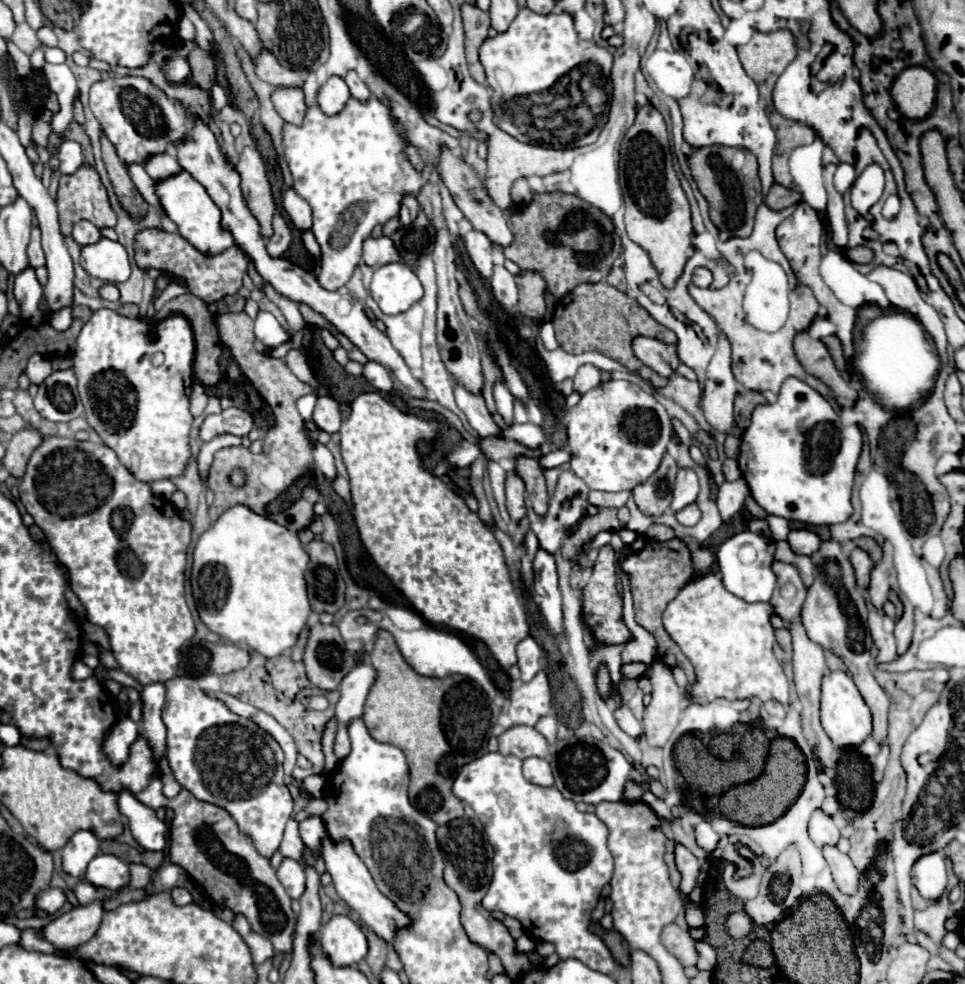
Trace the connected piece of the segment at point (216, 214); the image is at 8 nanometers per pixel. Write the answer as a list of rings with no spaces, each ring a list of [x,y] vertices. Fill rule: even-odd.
[[[182,170],[178,174],[172,174],[172,176],[164,178],[164,180],[158,180],[154,184],[154,192],[156,192],[164,212],[168,214],[168,218],[172,222],[176,222],[176,226],[180,230],[180,236],[184,240],[188,240],[196,250],[220,254],[220,252],[224,252],[226,248],[230,248],[234,244],[232,236],[220,228],[220,210],[218,210],[218,206],[206,194],[204,186],[198,180],[194,180],[188,172]]]

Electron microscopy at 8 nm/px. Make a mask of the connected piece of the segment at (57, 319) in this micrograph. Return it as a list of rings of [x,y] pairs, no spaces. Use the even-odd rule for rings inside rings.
[[[60,308],[60,312],[54,312],[50,316],[50,324],[54,330],[66,330],[72,322],[72,308]]]

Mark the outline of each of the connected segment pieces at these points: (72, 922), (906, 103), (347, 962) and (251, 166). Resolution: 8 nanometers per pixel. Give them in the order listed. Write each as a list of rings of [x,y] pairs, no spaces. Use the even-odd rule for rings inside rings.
[[[102,902],[76,906],[38,930],[38,934],[58,950],[76,950],[98,932],[102,922]]]
[[[910,66],[896,78],[892,100],[898,112],[910,120],[924,120],[936,98],[936,78],[924,66]]]
[[[332,916],[320,930],[322,950],[334,966],[352,966],[368,954],[366,936],[350,916]]]
[[[244,148],[240,152],[240,162],[236,164],[238,174],[242,176],[242,194],[250,212],[260,222],[260,234],[264,238],[272,236],[272,216],[276,204],[272,198],[272,188],[266,176],[266,164],[258,148]]]

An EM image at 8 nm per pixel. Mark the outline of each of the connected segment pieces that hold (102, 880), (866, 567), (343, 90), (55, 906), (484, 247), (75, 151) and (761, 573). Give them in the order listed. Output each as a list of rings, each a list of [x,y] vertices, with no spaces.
[[[98,854],[88,864],[86,880],[100,888],[108,888],[112,892],[128,888],[128,884],[130,884],[128,862],[124,862],[116,856],[110,856],[110,854]]]
[[[854,548],[852,554],[850,554],[850,562],[854,566],[854,572],[856,572],[856,580],[862,588],[868,586],[868,580],[870,580],[870,570],[874,566],[874,562],[868,558],[868,554],[860,548]]]
[[[332,76],[328,78],[328,82],[320,88],[318,92],[318,106],[322,108],[324,114],[328,116],[336,116],[336,112],[344,110],[344,104],[350,100],[350,92],[348,86],[342,78]]]
[[[48,888],[48,890],[44,890],[44,892],[36,898],[36,906],[42,908],[42,910],[46,910],[48,914],[58,912],[58,910],[64,906],[64,902],[66,902],[66,896],[64,896],[64,892],[58,890],[58,888]]]
[[[470,230],[466,236],[464,236],[464,244],[466,244],[466,250],[470,254],[470,260],[474,262],[476,270],[484,276],[484,278],[490,278],[492,276],[492,242],[488,240],[488,236],[484,232],[478,232],[478,230]]]
[[[64,140],[60,146],[60,172],[72,174],[78,170],[78,166],[84,162],[82,148],[74,140]]]
[[[738,532],[730,536],[716,552],[718,556],[718,568],[722,574],[724,588],[732,592],[734,596],[746,600],[746,602],[768,602],[776,584],[776,576],[772,572],[774,562],[774,544],[772,540],[754,534],[754,532]]]

